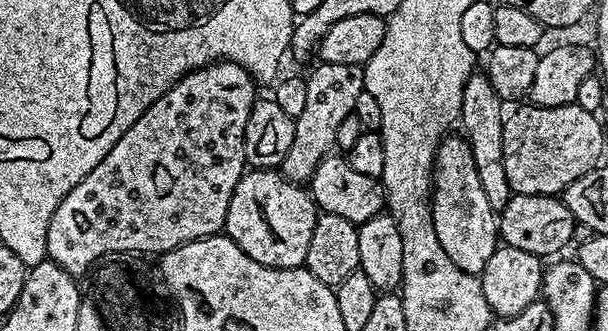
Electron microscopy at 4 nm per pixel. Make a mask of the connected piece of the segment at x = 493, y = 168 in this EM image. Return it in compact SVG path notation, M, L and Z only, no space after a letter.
M473 73L466 81L466 89L462 93L462 109L459 122L464 123L463 134L466 136L472 156L474 169L478 169L478 181L482 181L482 190L486 193L486 201L490 201L493 211L503 211L514 192L506 177L504 164L504 124L506 122L505 100L494 93L494 85L490 85L487 74Z

